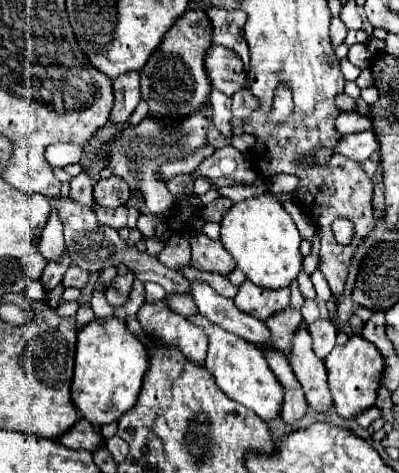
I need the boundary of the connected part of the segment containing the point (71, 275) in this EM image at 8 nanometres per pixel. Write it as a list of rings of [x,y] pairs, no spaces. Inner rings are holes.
[[[70,264],[70,268],[66,270],[64,278],[62,278],[62,286],[64,288],[84,288],[88,284],[88,272],[82,270],[80,266],[76,264]]]

